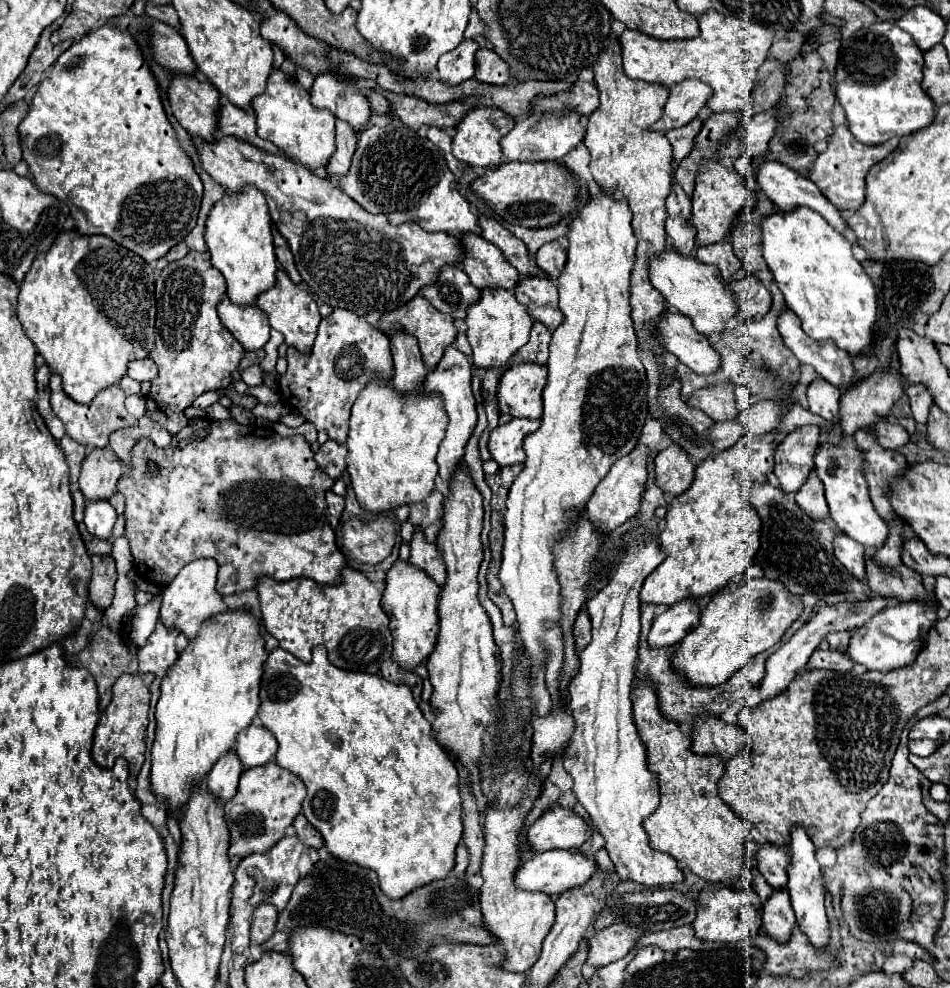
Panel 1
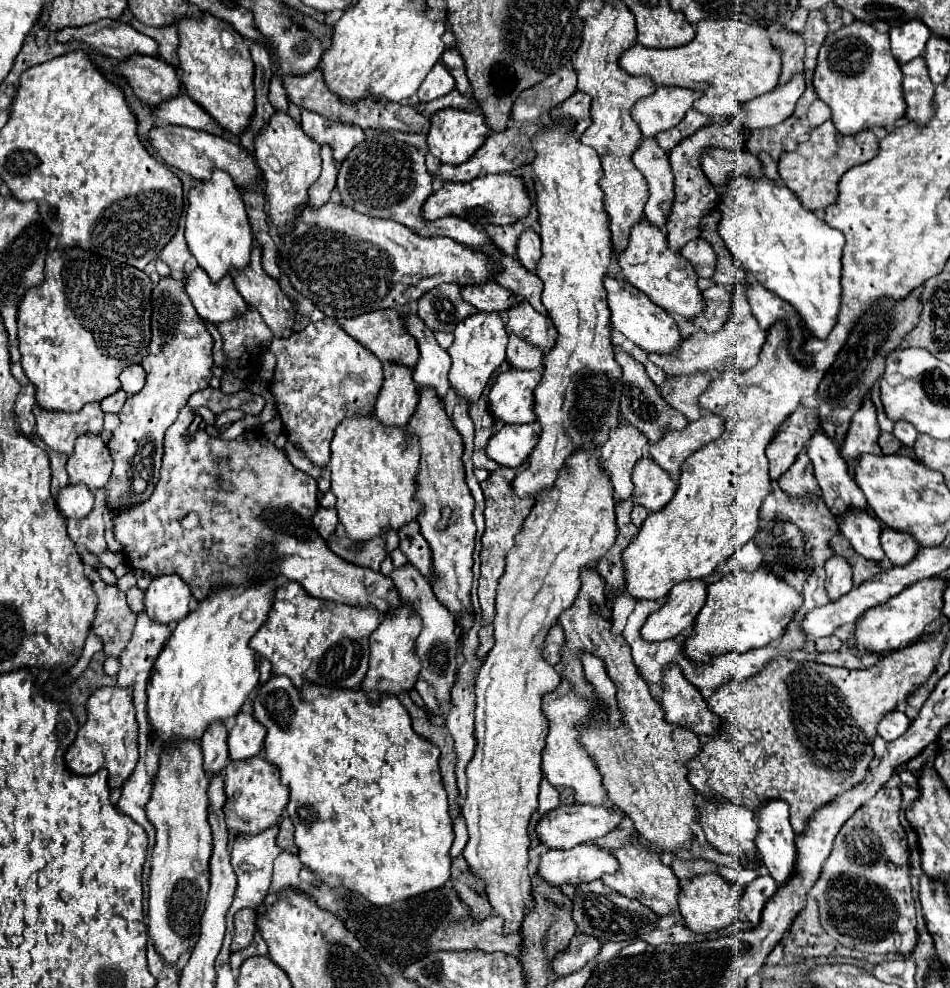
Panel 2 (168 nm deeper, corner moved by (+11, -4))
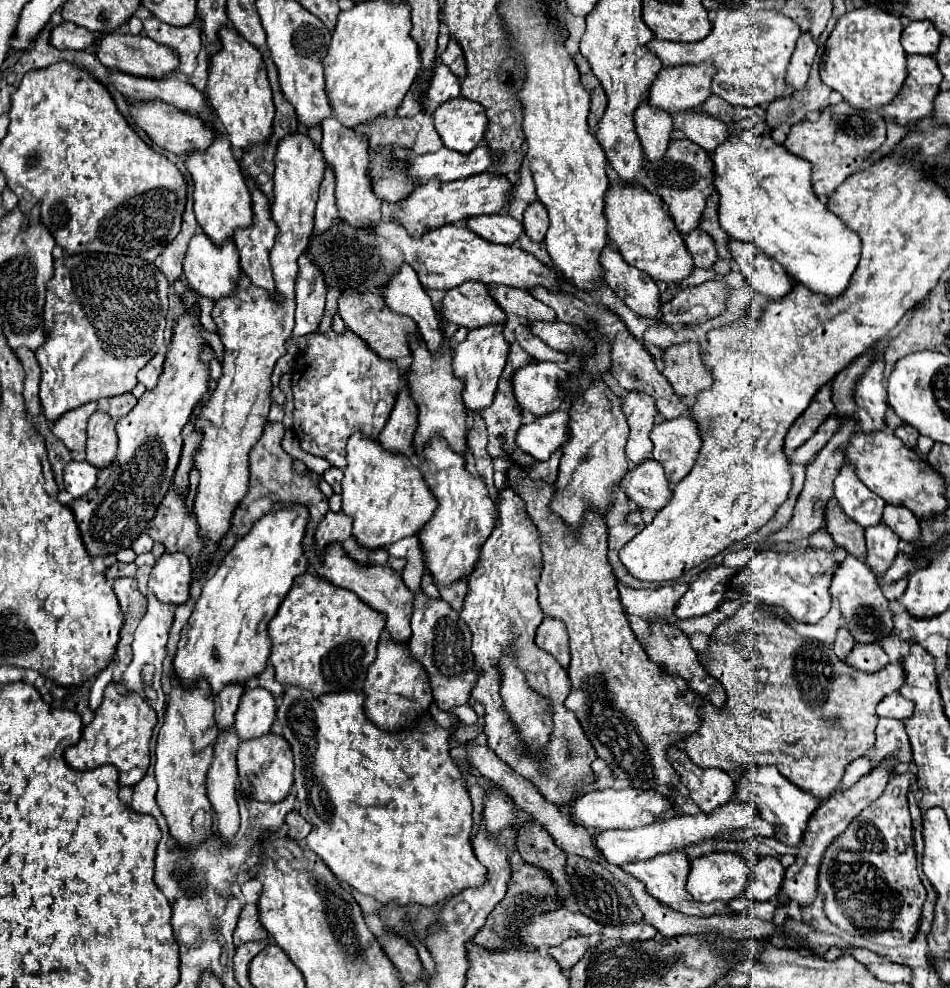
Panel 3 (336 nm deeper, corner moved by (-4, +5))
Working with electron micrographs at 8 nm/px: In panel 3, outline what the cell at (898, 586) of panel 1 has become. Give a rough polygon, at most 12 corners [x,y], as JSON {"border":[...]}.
{"border":[[838,505],[824,523],[838,547],[864,561],[864,529]]}

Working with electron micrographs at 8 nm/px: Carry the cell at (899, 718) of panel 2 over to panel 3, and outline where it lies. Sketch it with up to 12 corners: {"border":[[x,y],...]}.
{"border":[[900,693],[880,701],[876,713],[890,719],[912,715],[912,701]]}

